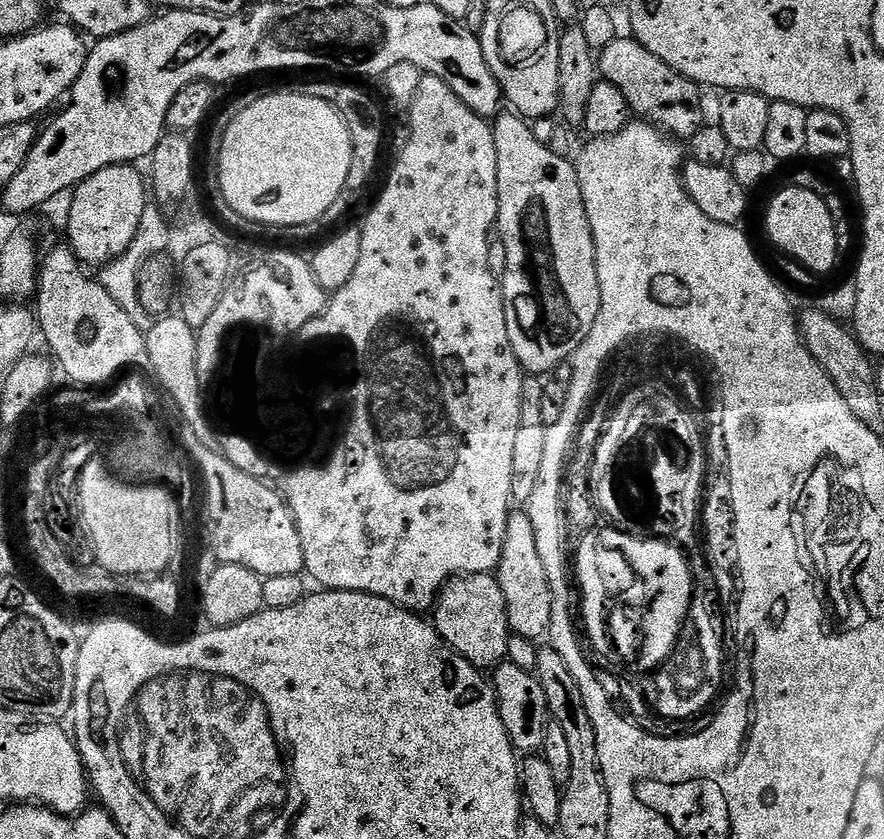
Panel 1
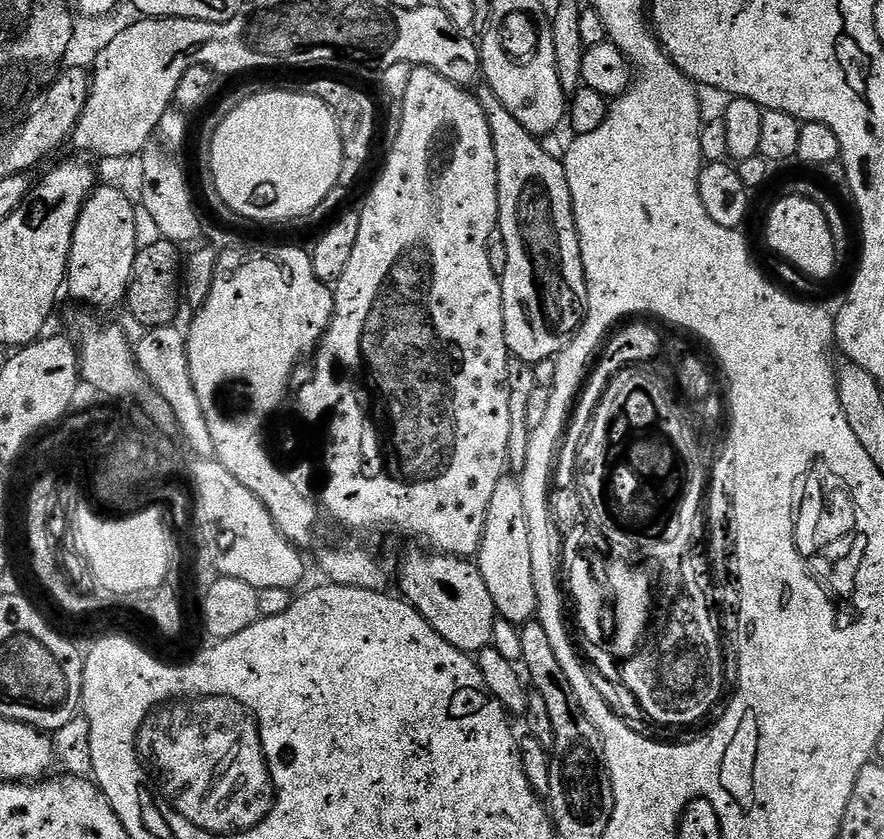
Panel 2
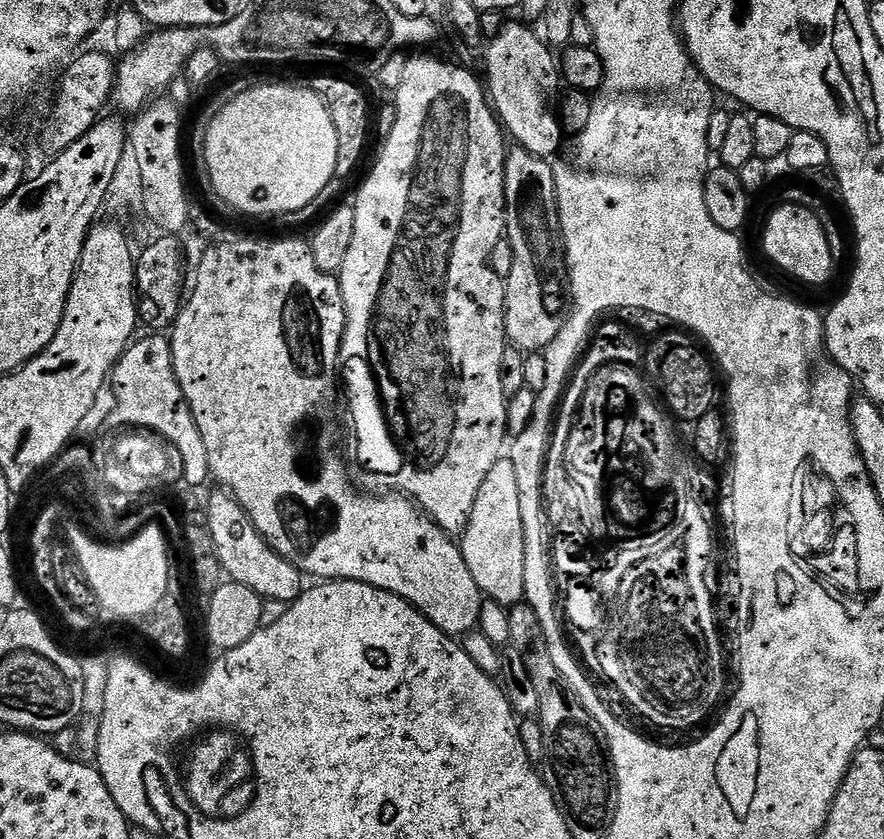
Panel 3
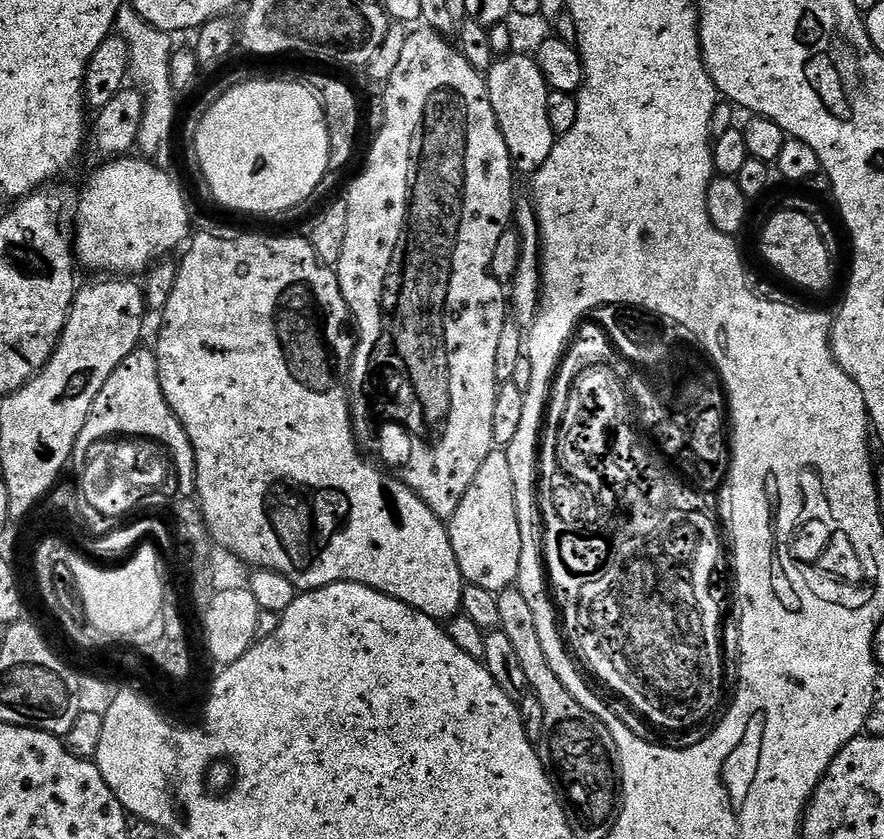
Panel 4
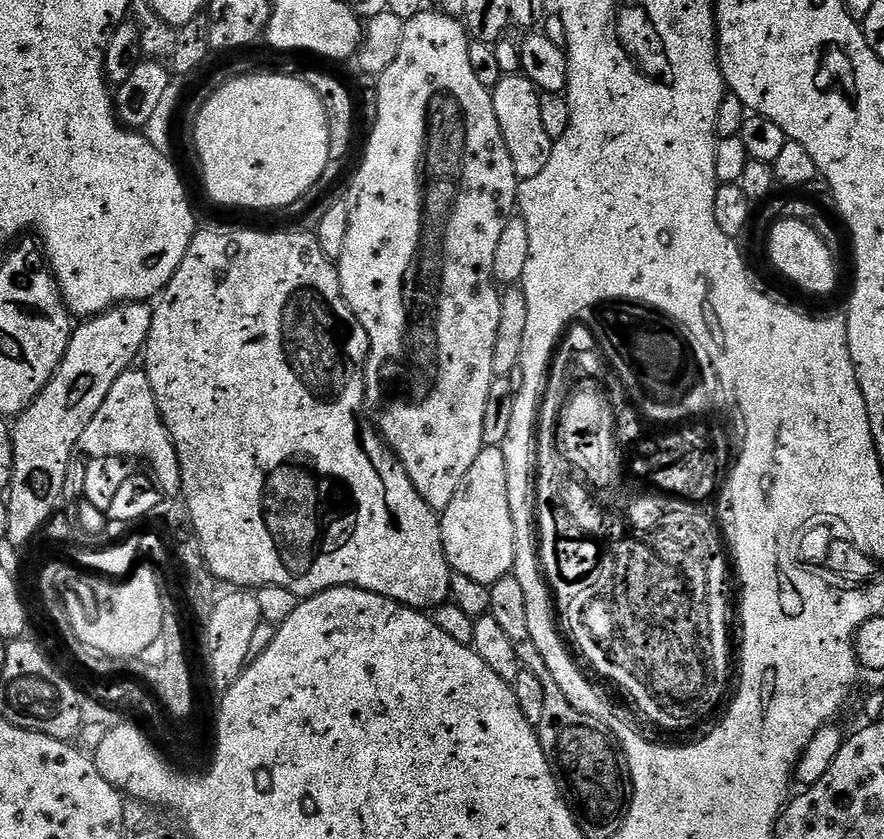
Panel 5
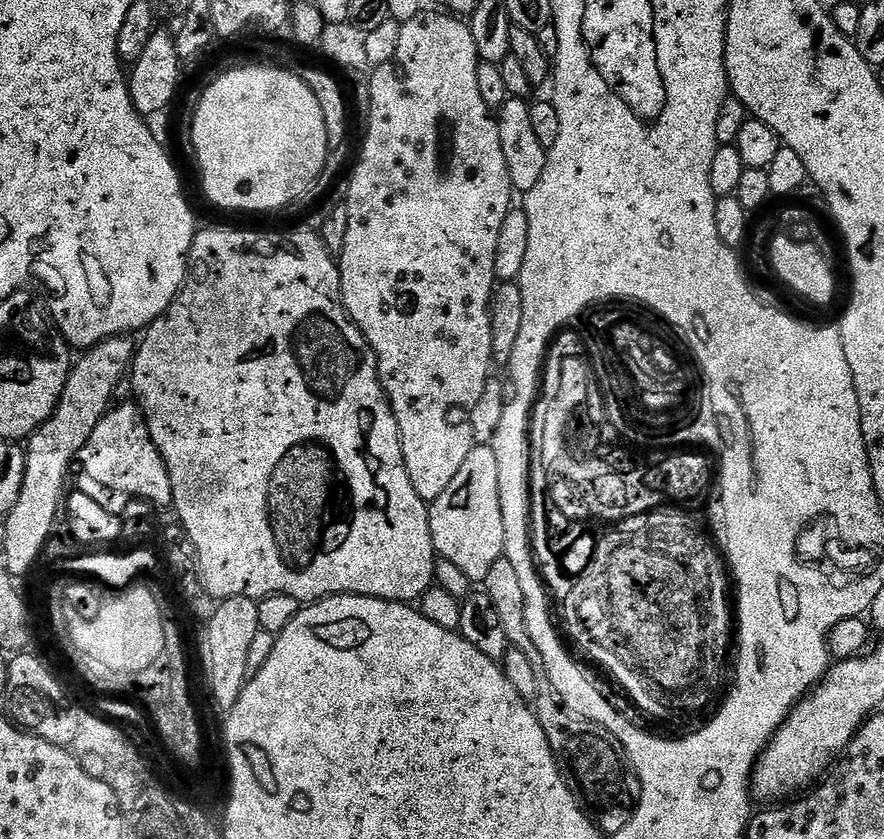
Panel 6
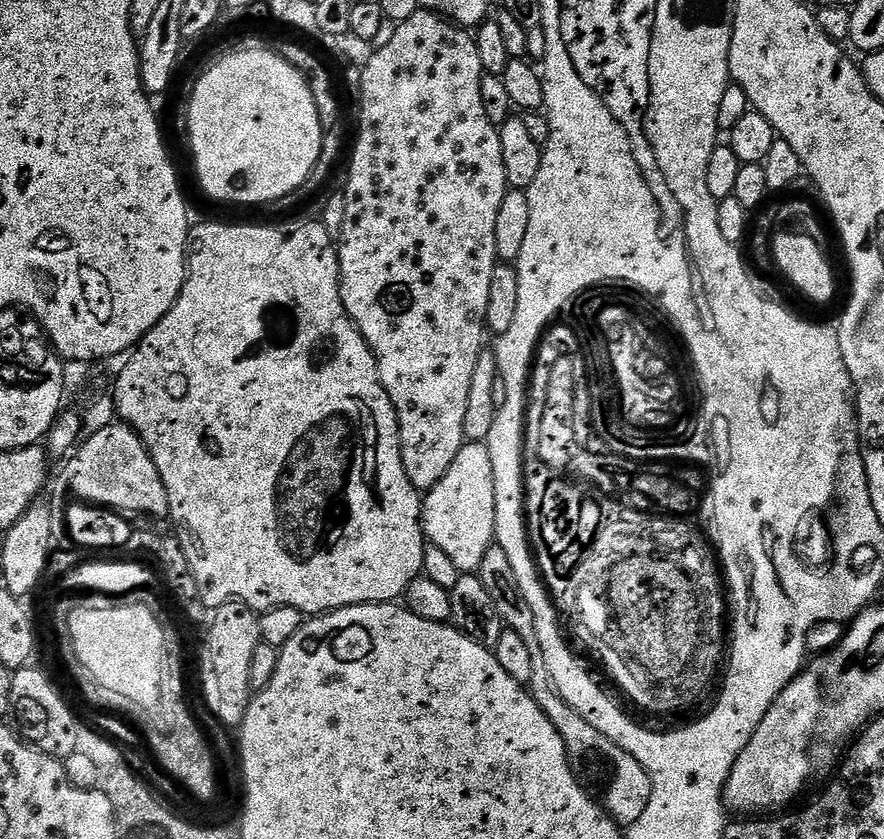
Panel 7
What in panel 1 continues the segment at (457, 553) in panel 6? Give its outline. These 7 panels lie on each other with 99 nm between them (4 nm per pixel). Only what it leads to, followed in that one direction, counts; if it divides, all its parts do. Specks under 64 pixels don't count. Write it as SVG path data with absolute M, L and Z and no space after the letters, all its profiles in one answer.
M516 510L509 516L506 522L506 542L502 542L502 558L494 575L502 586L502 598L506 598L509 629L515 635L534 641L547 637L552 613L550 582L546 578L546 570L542 566L534 539L534 522L530 522L527 511Z

